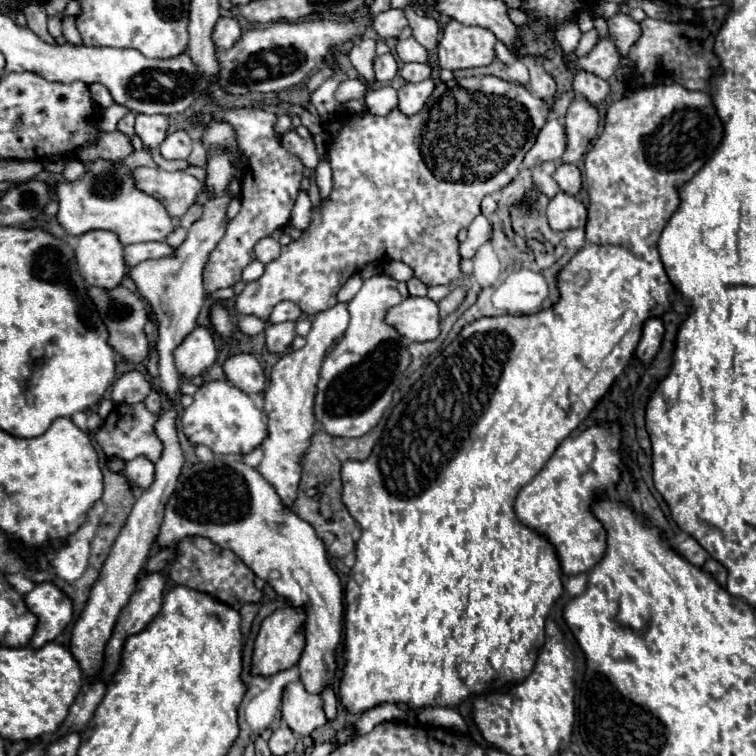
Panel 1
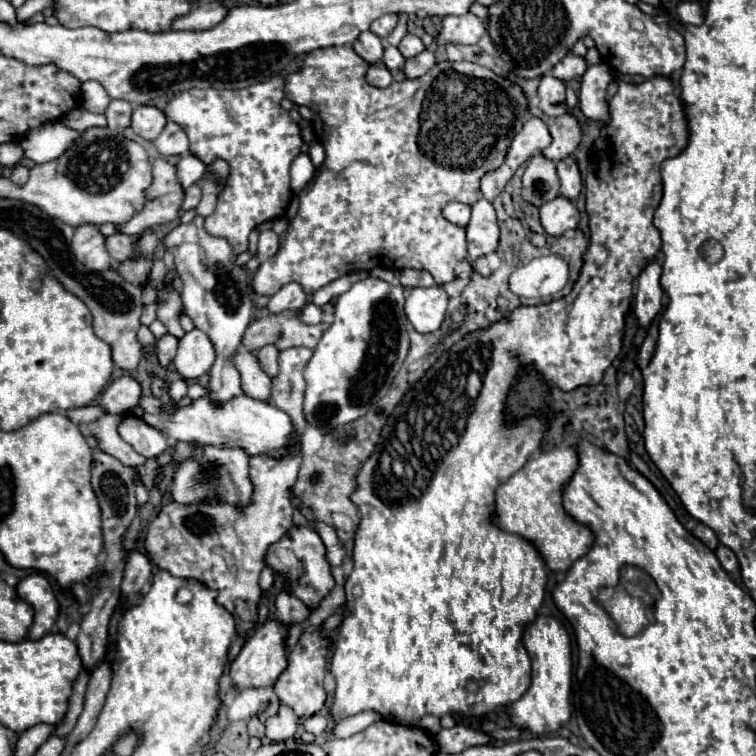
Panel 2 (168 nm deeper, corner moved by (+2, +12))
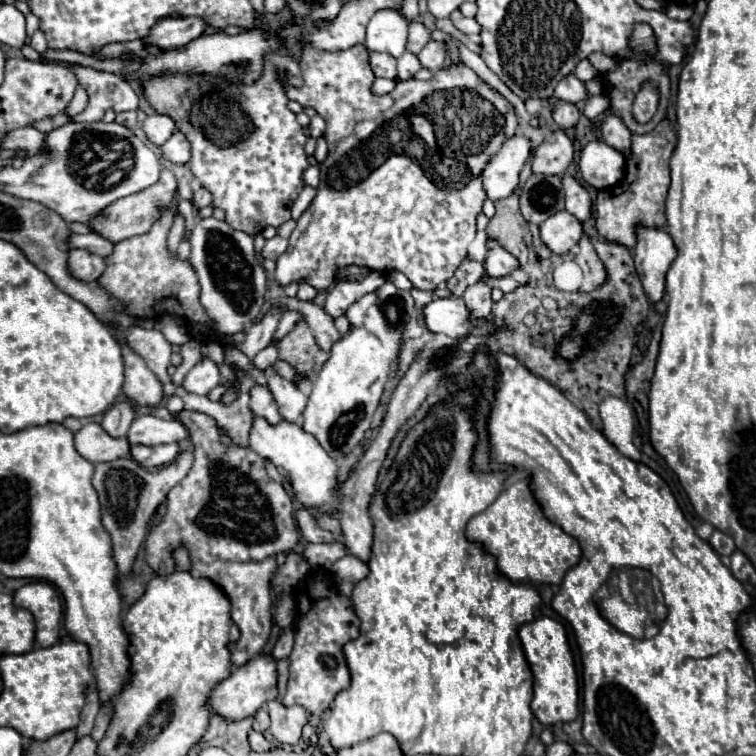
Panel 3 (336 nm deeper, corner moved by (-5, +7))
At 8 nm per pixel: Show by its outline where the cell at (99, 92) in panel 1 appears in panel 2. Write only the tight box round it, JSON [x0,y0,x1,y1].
[81,82,111,114]

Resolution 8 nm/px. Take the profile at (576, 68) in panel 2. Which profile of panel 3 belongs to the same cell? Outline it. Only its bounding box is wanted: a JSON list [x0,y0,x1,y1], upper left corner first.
[554,73,588,103]

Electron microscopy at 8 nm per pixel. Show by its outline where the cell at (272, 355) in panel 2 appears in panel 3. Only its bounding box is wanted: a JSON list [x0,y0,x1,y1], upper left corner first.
[264,367,308,423]

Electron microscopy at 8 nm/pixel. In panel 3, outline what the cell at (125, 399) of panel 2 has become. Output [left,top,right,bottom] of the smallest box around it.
[102,403,134,437]

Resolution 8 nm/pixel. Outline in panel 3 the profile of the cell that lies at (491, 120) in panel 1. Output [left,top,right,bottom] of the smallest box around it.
[274,43,516,291]

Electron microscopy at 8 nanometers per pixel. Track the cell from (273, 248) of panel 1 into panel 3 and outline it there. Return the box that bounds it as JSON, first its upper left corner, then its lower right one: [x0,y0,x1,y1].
[262,235,288,261]

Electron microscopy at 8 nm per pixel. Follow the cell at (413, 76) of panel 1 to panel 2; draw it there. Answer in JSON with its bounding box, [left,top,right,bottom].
[399,34,425,58]

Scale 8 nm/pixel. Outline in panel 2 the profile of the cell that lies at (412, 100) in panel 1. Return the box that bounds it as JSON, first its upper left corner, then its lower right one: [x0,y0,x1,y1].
[403,50,435,80]

